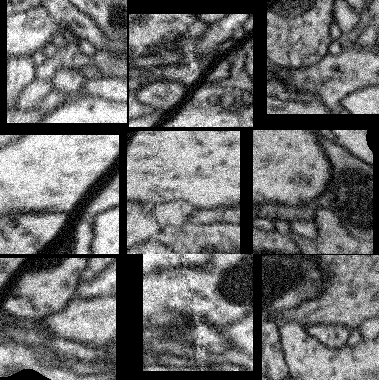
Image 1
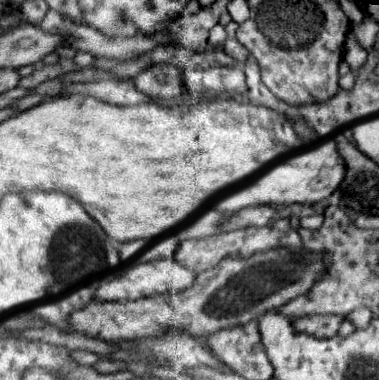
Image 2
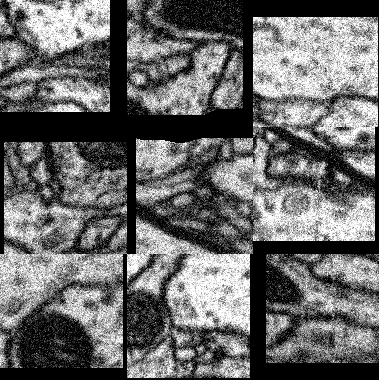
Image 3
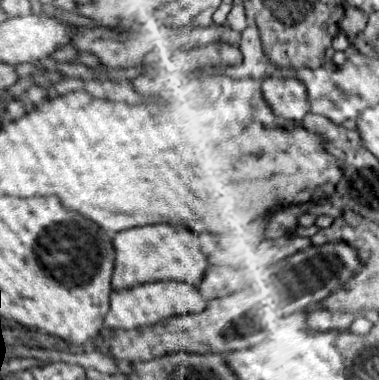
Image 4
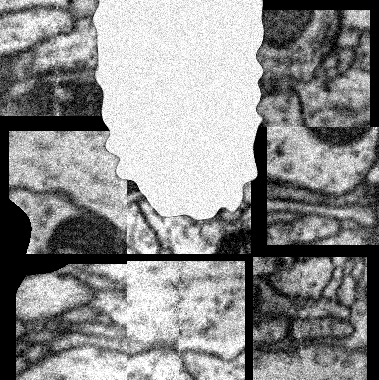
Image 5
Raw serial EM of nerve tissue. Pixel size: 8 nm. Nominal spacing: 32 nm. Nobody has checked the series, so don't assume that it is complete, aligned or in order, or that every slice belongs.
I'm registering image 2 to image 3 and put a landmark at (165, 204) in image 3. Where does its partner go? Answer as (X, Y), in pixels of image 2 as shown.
(100, 64)

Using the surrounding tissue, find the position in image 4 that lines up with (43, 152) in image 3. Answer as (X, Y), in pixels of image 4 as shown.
(342, 18)

